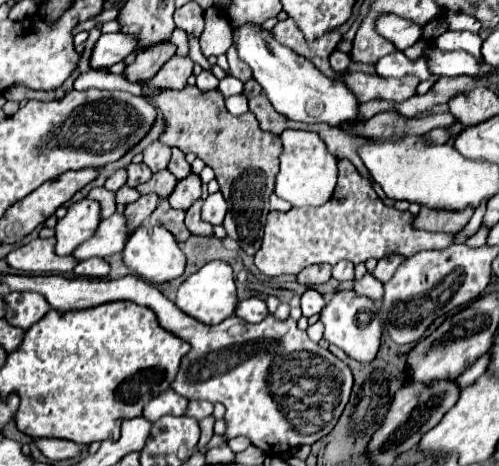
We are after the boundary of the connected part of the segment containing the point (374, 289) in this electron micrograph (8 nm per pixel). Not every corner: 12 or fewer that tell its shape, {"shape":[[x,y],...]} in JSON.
{"shape":[[366,274],[354,282],[356,296],[380,300],[382,282]]}

